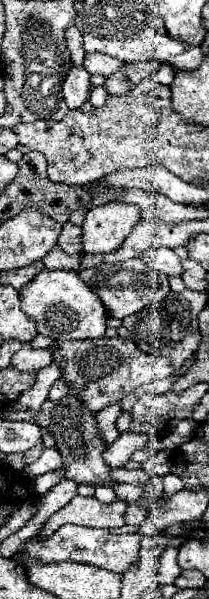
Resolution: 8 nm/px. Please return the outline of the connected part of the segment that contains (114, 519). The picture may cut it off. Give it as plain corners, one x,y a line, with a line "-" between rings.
75,496
71,506
65,506
49,518
37,532
41,540
53,536
63,524
79,524
79,526
93,526
93,528
115,528
123,526
127,504
123,500
115,500
113,504
103,504
97,498
83,498

